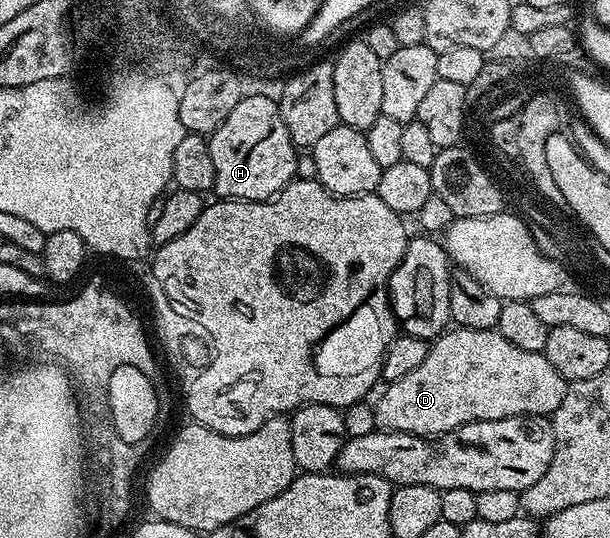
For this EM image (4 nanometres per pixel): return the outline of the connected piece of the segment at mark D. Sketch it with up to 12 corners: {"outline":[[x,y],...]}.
{"outline":[[457,327],[375,399],[383,431],[436,437],[549,417],[567,380],[495,329]]}

